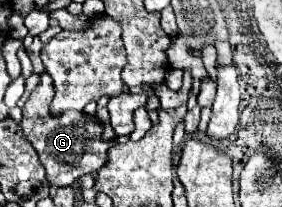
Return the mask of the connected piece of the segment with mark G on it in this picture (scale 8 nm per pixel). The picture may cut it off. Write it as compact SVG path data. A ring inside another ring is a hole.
M43 71L37 89L31 93L29 101L23 107L21 129L39 153L39 159L47 169L49 183L53 187L67 187L73 185L73 181L81 175L97 173L107 163L107 151L115 147L117 141L103 141L103 123L99 121L99 117L93 119L85 111L61 111L59 115L53 115L49 109L53 95L53 81L51 77L47 77L47 71Z

